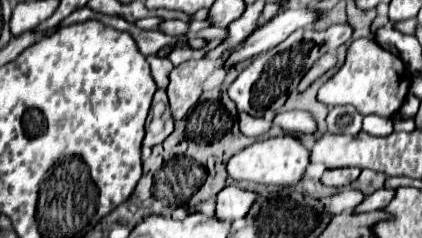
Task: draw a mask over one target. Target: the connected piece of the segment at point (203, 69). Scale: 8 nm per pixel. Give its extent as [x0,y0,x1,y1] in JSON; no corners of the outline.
[168,60,214,120]

